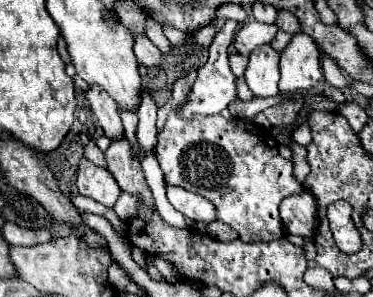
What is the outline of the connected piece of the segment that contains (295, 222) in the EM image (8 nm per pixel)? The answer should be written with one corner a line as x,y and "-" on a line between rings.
308,191
300,195
290,195
280,203
280,217
286,235
300,235
300,237
314,237
318,229
316,219
316,203

